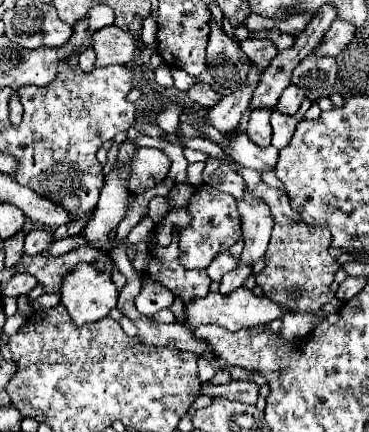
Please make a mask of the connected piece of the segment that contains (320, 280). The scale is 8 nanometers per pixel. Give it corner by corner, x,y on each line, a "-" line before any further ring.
237,163
233,167
235,167
235,171
239,171
245,177
247,187
253,191
253,195
267,201
267,205
271,207
273,219
275,219
271,243
265,253
267,265
261,273
255,275
257,285
263,289
263,295
267,295
269,299
275,299
277,303
287,303
287,291
291,291
291,287
303,287
303,295
299,295
299,299
295,299
295,303
291,303
291,311
295,311
295,313
319,311
321,305
325,305
329,299
335,297
331,293
329,285
333,283
333,275
339,269
339,263
327,251
329,243
331,243
329,231
309,227
307,223
303,223
303,217
295,209
291,209
289,197
283,191
277,191
277,189
265,185
257,177
257,171
239,167

